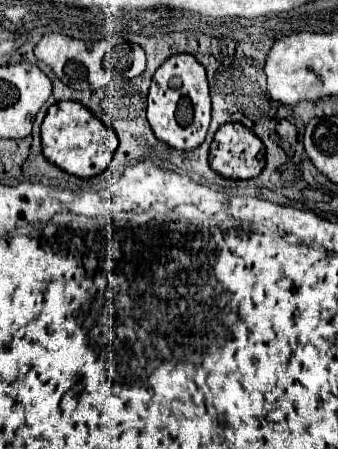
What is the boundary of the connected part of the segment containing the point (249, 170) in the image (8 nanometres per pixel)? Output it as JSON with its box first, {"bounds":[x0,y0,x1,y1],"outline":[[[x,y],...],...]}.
{"bounds":[210,124,264,178],"outline":[[[224,124],[210,146],[210,166],[224,178],[254,178],[264,168],[264,144],[244,124]]]}

